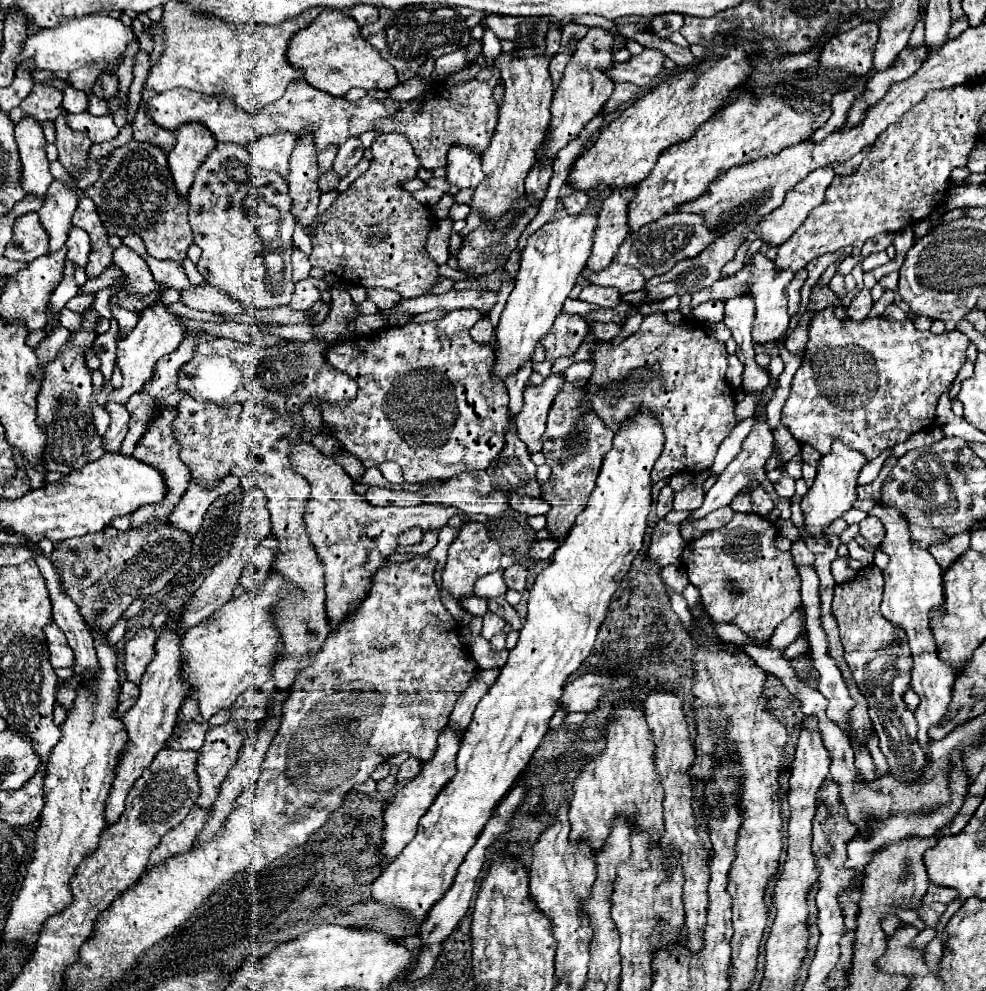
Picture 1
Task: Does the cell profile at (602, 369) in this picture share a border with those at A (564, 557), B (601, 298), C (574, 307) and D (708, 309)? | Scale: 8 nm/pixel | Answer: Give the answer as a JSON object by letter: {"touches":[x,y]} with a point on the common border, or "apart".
{"A":{"touches":[662,432]},"B":"apart","C":"apart","D":{"touches":[699,323]}}

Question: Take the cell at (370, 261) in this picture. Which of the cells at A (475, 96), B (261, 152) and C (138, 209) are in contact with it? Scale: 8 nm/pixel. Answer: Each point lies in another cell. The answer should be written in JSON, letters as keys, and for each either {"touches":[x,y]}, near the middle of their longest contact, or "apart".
{"A":{"touches":[408,142]},"B":"apart","C":"apart"}

